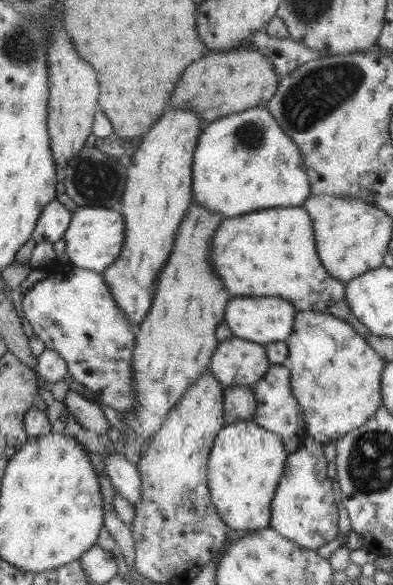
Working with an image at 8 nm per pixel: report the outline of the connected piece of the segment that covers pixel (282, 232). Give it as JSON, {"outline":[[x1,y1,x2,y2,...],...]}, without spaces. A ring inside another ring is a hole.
{"outline":[[302,206,258,209,237,218,227,218,211,240,212,267,231,296,269,296,288,300,297,311,320,311,345,299,346,283,333,278,317,254,313,219]]}

